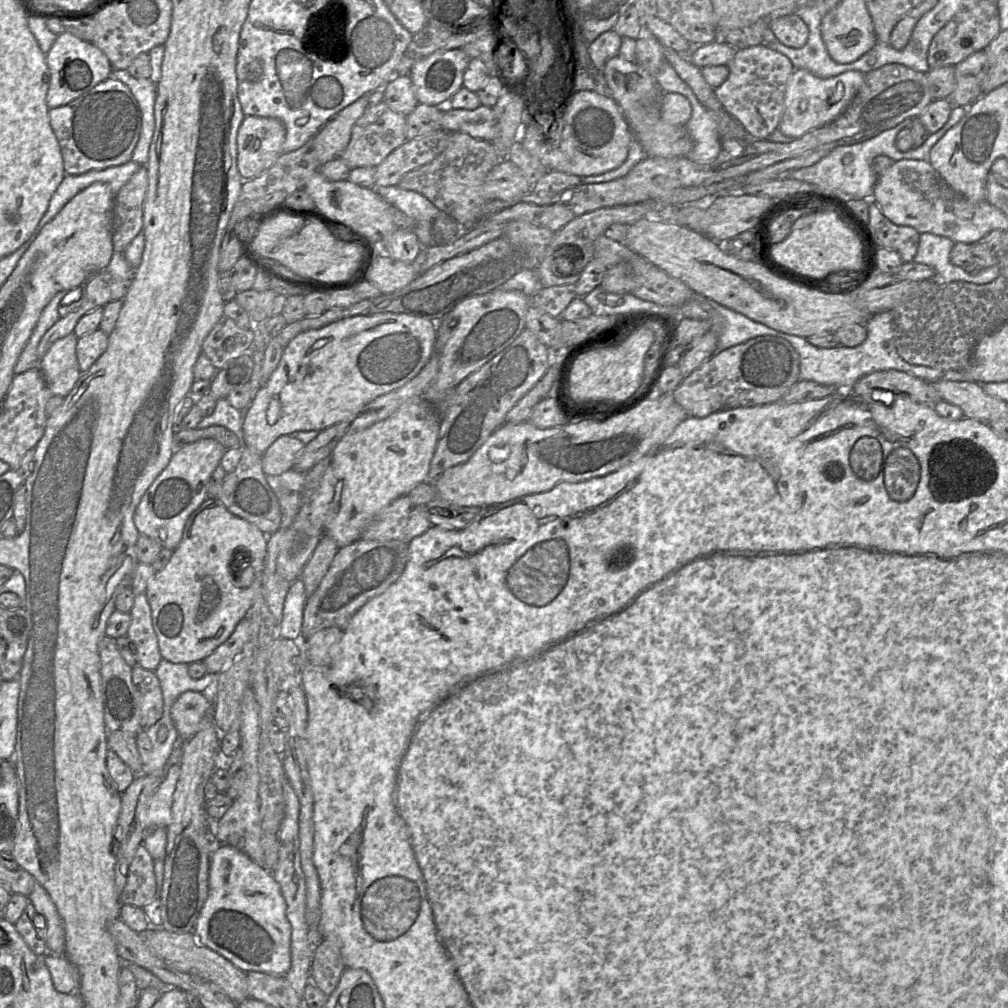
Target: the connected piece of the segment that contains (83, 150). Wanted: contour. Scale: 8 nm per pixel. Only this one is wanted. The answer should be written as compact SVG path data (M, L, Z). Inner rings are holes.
M107 78L71 102L49 109L52 130L60 145L65 174L79 175L91 170L103 170L132 160L142 127L142 114L130 89L115 78Z

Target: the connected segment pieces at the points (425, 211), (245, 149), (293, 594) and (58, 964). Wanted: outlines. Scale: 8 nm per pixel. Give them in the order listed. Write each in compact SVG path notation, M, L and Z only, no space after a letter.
M397 185L374 186L373 188L388 203L414 220L414 232L422 247L433 246L432 221L440 214L441 210L422 194L402 189Z
M245 116L237 134L237 168L243 180L253 179L269 169L280 157L285 141L283 123L270 117Z
M301 578L294 581L285 597L282 620L278 625L278 634L280 637L299 641L302 636L302 624L304 607L307 601L304 582Z
M46 947L46 953L39 956L43 956L51 974L53 985L58 992L64 994L78 993L79 972L65 955L52 955Z

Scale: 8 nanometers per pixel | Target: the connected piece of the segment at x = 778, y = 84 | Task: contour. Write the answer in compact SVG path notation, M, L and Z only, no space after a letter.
M761 43L737 49L727 64L729 76L714 89L724 110L745 129L751 139L764 140L779 126L784 110L788 81L795 70L791 61L778 51Z

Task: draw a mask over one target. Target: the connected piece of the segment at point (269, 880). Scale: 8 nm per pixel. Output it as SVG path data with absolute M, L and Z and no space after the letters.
M217 845L209 864L209 894L200 911L194 934L198 942L219 953L240 970L284 976L291 967L291 925L280 885L272 872L229 845Z

